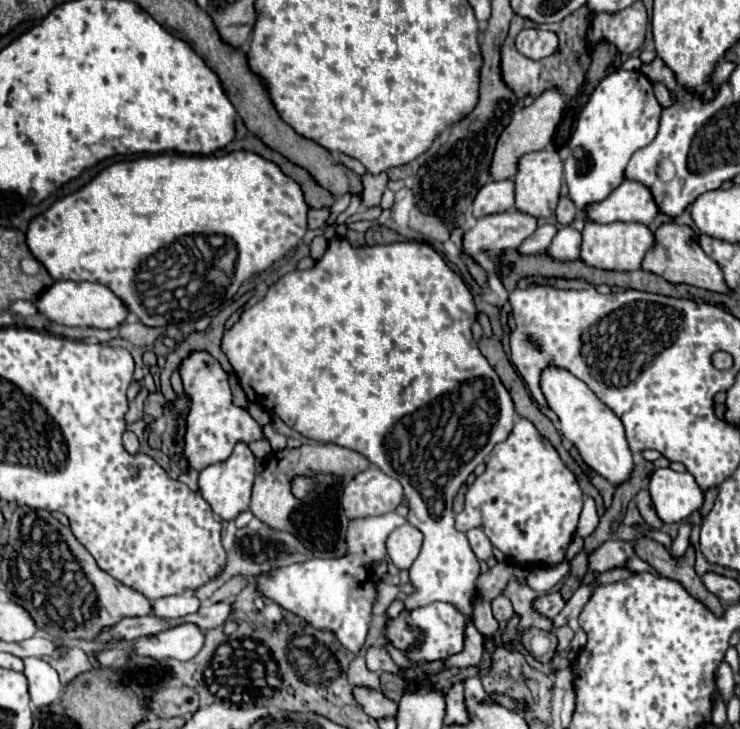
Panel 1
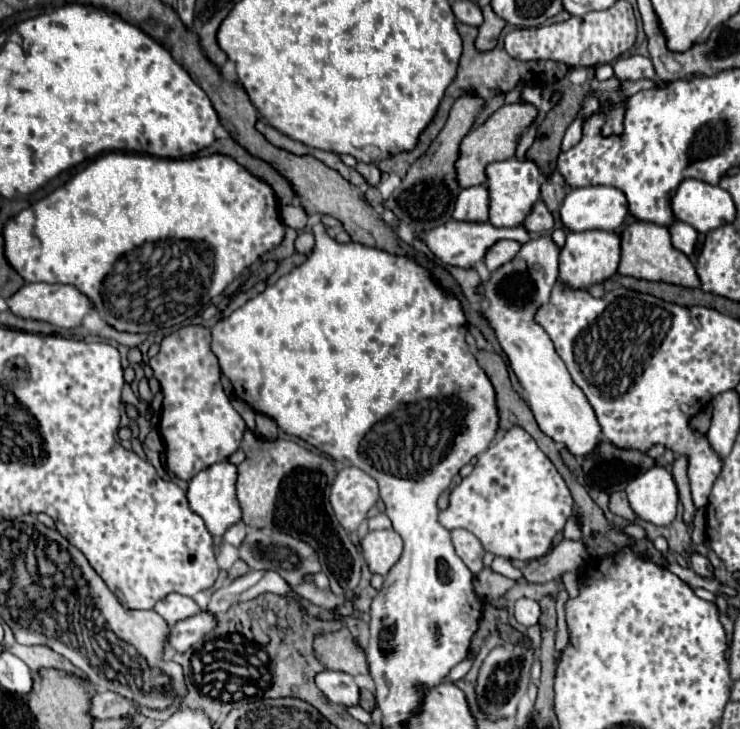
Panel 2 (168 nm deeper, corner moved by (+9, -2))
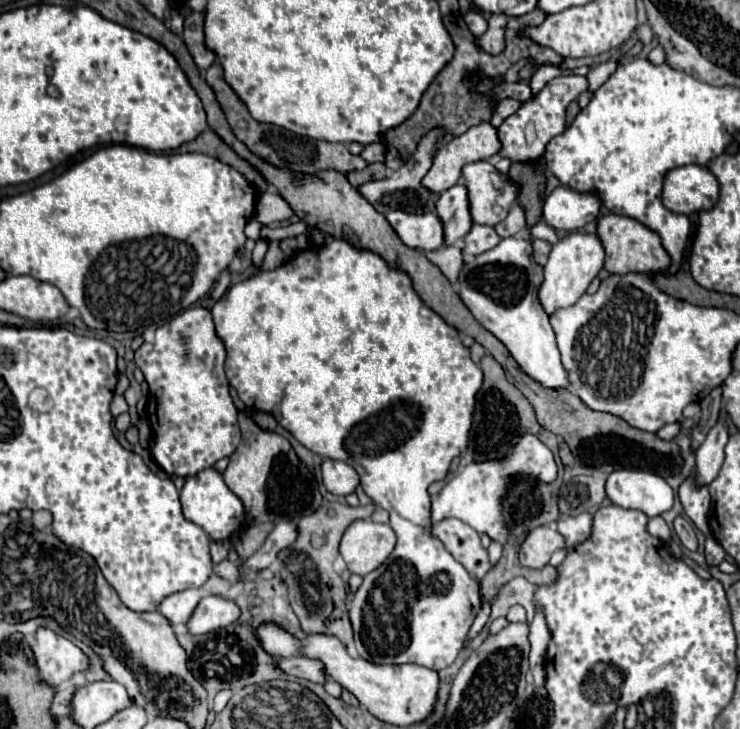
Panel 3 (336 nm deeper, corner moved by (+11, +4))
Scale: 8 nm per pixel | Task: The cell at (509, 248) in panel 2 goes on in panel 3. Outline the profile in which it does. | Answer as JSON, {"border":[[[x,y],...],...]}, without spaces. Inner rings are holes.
{"border":[[[473,224],[469,234],[463,238],[465,246],[463,246],[463,254],[481,254],[485,250],[491,250],[497,242],[499,236],[491,226],[481,226],[481,224]]]}

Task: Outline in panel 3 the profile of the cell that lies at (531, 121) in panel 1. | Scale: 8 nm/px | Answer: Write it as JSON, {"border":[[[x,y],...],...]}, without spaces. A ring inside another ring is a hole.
{"border":[[[483,122],[479,126],[471,126],[465,134],[453,138],[451,142],[447,142],[447,144],[443,144],[439,148],[439,152],[433,156],[433,166],[425,174],[421,184],[423,184],[423,188],[433,190],[433,194],[441,194],[443,190],[447,190],[447,188],[451,188],[451,186],[455,186],[459,182],[461,168],[465,164],[471,164],[471,162],[477,162],[477,160],[487,160],[493,154],[497,154],[499,150],[501,150],[501,142],[497,138],[497,130],[489,122]]]}

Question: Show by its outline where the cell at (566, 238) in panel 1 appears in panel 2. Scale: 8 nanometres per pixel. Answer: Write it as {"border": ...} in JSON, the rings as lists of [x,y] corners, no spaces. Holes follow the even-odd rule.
{"border":[[[551,236],[529,240],[521,246],[515,260],[497,268],[489,280],[479,286],[479,292],[491,302],[485,316],[491,322],[515,376],[527,392],[527,402],[539,428],[555,442],[563,442],[573,456],[583,458],[587,452],[599,448],[603,432],[591,404],[587,404],[587,396],[583,396],[583,390],[571,380],[563,360],[557,356],[551,338],[533,320],[535,310],[549,300],[549,292],[559,278],[559,252],[561,248]]]}

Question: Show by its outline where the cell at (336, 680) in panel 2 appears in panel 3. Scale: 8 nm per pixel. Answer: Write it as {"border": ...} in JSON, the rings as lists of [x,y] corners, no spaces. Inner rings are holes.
{"border":[[[299,656],[299,658],[285,658],[277,662],[277,668],[289,676],[297,676],[297,678],[305,678],[311,682],[319,682],[323,684],[327,680],[325,668],[321,666],[321,662]]]}

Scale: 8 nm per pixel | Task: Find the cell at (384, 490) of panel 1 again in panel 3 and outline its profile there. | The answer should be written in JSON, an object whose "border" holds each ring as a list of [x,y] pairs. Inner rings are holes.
{"border":[[[325,458],[321,462],[321,474],[323,474],[325,488],[337,496],[347,496],[355,492],[355,488],[359,486],[359,474],[353,470],[353,466],[341,460]]]}

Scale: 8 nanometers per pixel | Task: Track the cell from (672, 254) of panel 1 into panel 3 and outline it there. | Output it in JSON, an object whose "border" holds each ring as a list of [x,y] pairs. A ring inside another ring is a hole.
{"border":[[[603,214],[597,218],[597,238],[605,246],[605,270],[613,274],[627,274],[627,272],[663,272],[669,266],[669,256],[661,246],[661,238],[643,226],[641,222],[617,216],[617,214]]]}

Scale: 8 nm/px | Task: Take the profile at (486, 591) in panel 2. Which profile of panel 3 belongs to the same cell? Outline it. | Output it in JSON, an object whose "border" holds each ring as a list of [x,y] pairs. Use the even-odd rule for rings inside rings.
{"border":[[[549,526],[533,528],[521,544],[521,564],[527,568],[543,568],[551,554],[563,546],[565,540],[559,532],[551,530]]]}

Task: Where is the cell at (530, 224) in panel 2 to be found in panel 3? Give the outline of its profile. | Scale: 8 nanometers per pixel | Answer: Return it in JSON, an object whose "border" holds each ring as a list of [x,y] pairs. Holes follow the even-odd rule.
{"border":[[[515,202],[507,214],[507,218],[503,222],[499,222],[497,226],[493,226],[495,232],[501,236],[501,238],[509,238],[509,236],[517,236],[523,232],[525,228],[525,212],[523,208]]]}

